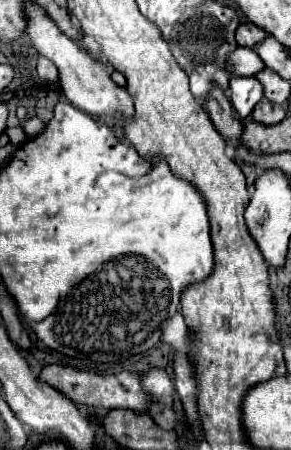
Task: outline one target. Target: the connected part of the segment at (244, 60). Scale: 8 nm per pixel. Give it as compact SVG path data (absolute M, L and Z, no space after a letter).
M238 47L228 57L228 71L236 77L254 77L258 71L262 71L266 65L262 59L258 59L258 53L248 47Z

